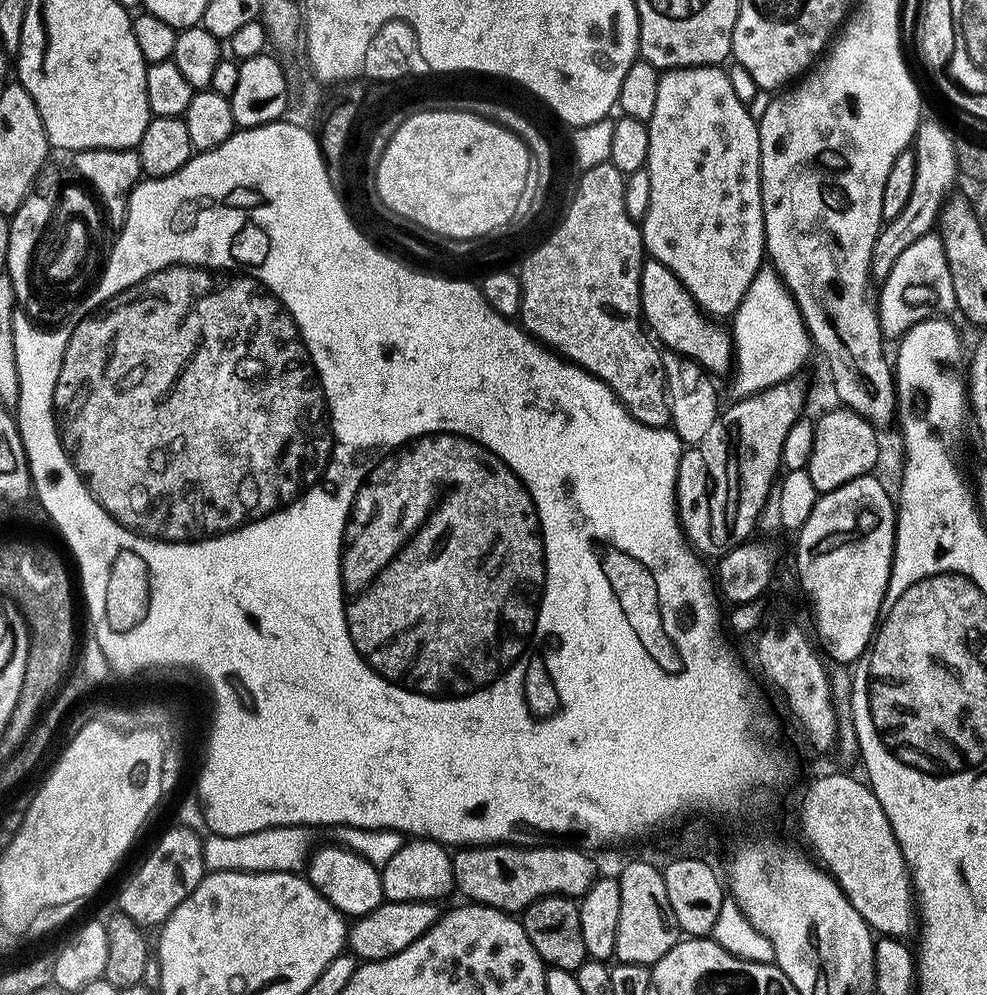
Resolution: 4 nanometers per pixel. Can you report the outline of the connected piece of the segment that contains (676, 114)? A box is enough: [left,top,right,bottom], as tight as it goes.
[642,66,766,318]

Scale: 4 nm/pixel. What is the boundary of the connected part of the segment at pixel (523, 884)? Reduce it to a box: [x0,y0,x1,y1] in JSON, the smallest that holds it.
[451,842,598,914]

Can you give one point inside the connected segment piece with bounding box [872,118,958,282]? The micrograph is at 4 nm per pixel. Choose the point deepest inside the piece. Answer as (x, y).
(936, 171)

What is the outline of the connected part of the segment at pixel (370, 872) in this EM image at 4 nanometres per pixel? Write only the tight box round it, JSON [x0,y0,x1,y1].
[306,842,385,918]

